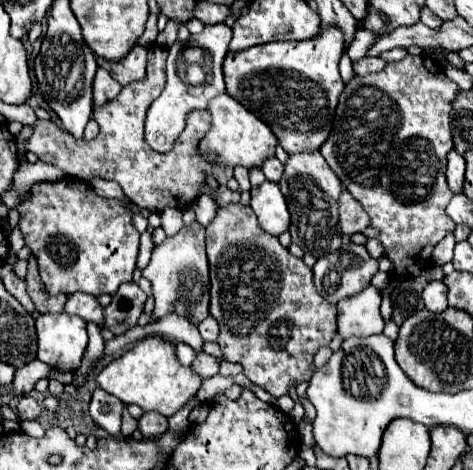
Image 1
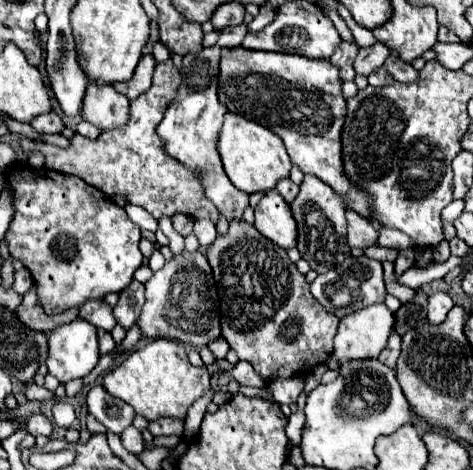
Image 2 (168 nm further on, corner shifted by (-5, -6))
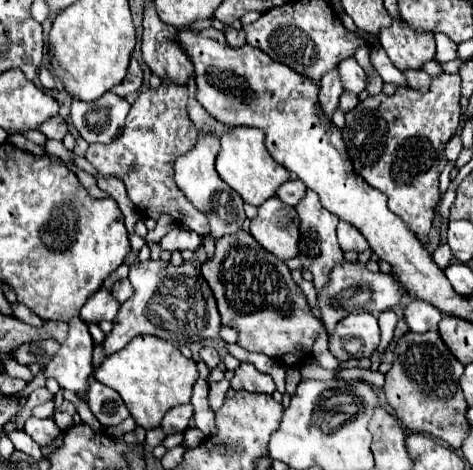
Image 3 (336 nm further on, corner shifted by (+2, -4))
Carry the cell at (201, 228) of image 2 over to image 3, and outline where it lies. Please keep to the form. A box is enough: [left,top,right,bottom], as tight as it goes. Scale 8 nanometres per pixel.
[160,226,202,250]

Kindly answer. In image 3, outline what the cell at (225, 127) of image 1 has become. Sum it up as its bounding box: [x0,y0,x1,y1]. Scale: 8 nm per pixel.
[216,126,288,206]

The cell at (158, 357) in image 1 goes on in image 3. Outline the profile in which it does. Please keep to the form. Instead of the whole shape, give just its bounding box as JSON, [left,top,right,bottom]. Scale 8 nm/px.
[94,336,198,430]

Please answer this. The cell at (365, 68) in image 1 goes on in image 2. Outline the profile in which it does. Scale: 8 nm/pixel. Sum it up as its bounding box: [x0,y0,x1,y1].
[385,54,419,84]

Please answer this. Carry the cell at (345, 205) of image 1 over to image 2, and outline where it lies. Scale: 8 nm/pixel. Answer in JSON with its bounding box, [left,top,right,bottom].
[345,210,379,248]

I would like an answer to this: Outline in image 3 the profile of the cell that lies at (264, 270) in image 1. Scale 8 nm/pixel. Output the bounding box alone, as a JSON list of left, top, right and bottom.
[202,228,324,366]

